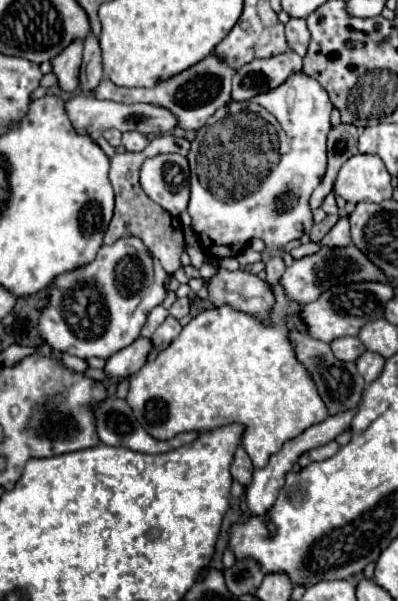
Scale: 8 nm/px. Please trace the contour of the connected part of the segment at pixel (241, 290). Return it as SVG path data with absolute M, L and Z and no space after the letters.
M220 269L218 275L212 277L212 281L208 283L208 291L210 291L208 299L216 307L232 305L234 309L250 315L268 317L274 305L270 285L248 271Z

